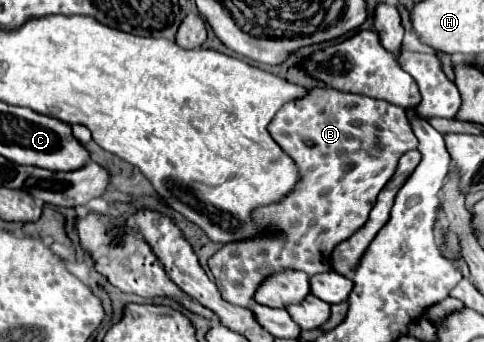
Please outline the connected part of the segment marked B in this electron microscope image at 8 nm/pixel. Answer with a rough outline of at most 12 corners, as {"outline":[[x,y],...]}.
{"outline":[[328,87],[284,105],[272,137],[304,169],[268,229],[208,261],[250,307],[286,267],[330,271],[398,159],[402,107]]}

